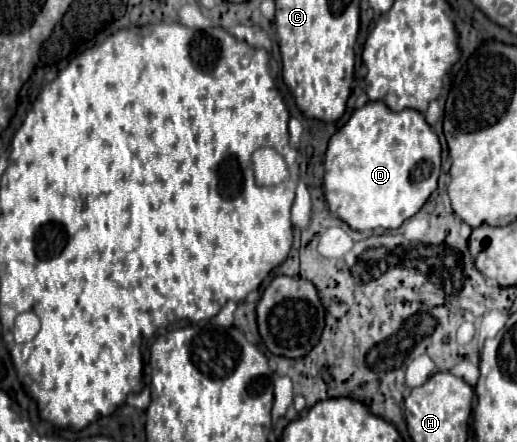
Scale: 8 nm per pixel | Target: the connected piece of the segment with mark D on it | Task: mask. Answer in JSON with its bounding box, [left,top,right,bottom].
[322,102,440,230]

